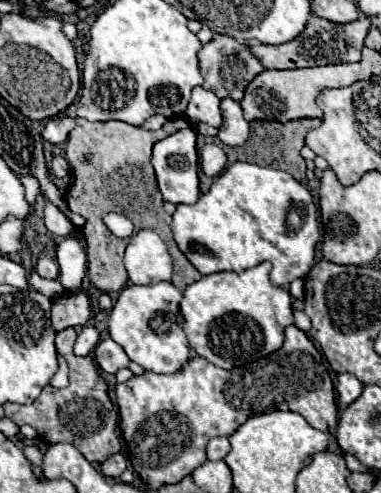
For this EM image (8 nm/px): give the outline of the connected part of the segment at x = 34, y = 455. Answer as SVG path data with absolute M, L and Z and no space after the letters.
M24 443L22 449L24 449L24 455L32 461L34 471L40 473L40 469L42 469L42 453L40 453L40 449L36 445L28 445L28 443Z

